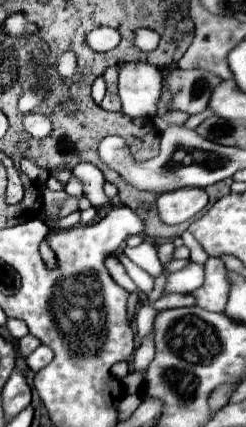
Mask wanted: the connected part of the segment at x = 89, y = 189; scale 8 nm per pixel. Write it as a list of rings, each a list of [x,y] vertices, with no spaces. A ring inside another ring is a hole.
[[[79,163],[73,169],[73,175],[83,183],[83,193],[91,201],[91,205],[95,205],[95,207],[109,205],[109,199],[103,193],[105,179],[103,179],[103,173],[97,167],[93,167],[91,163]]]

